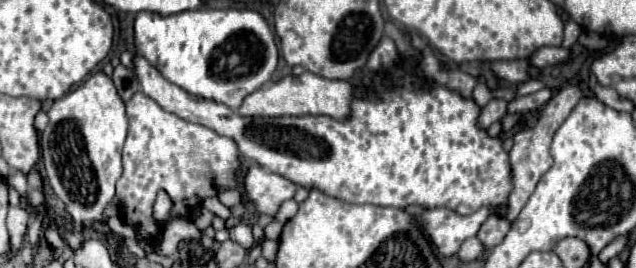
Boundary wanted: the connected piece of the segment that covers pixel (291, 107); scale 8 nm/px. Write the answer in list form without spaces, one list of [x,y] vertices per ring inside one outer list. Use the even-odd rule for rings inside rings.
[[[305,71],[303,75],[287,75],[277,83],[269,83],[267,87],[257,89],[255,93],[243,99],[243,105],[237,109],[239,115],[249,117],[301,117],[301,115],[327,115],[331,119],[343,121],[351,115],[355,85],[351,81],[329,81],[319,75]]]

